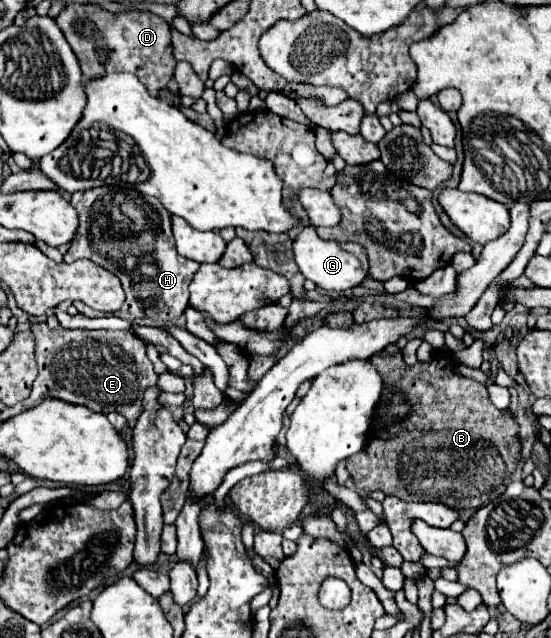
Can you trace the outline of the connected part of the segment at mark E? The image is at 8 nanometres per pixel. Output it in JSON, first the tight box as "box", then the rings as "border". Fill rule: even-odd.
{"box":[22,323,158,419],"border":[[[34,323],[32,333],[36,335],[36,361],[38,361],[38,377],[32,385],[30,397],[22,403],[22,409],[30,409],[42,403],[48,395],[60,401],[68,401],[72,405],[86,405],[92,411],[108,415],[110,411],[118,411],[126,419],[138,419],[142,413],[142,395],[146,387],[158,381],[152,361],[146,355],[144,343],[126,331],[86,331],[86,329],[48,329],[46,323]]]}

